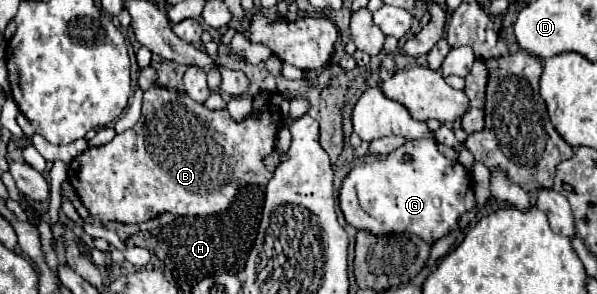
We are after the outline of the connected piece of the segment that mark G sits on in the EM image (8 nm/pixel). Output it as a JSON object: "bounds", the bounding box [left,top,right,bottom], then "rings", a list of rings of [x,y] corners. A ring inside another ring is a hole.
{"bounds":[339,140,477,246],"rings":[[[411,140],[405,142],[401,148],[391,152],[389,156],[381,156],[375,162],[365,162],[357,164],[349,170],[349,174],[343,178],[341,190],[339,190],[339,208],[347,220],[349,226],[357,230],[371,232],[375,236],[391,236],[391,234],[415,234],[429,246],[435,244],[437,240],[445,238],[449,232],[459,228],[459,220],[463,214],[471,212],[477,208],[477,198],[475,198],[475,182],[465,166],[461,166],[455,160],[445,158],[435,140]],[[409,154],[411,160],[405,162],[403,156]]]}

